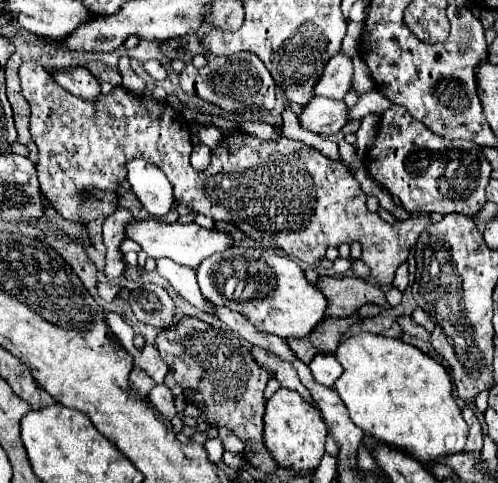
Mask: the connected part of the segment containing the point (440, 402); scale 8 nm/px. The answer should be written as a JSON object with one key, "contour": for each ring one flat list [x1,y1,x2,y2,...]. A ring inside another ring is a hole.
{"contour":[[369,332,343,340,333,356,343,366,335,390,365,434,401,446,421,462,465,450,467,424,453,400,447,370,433,358,397,338]]}

